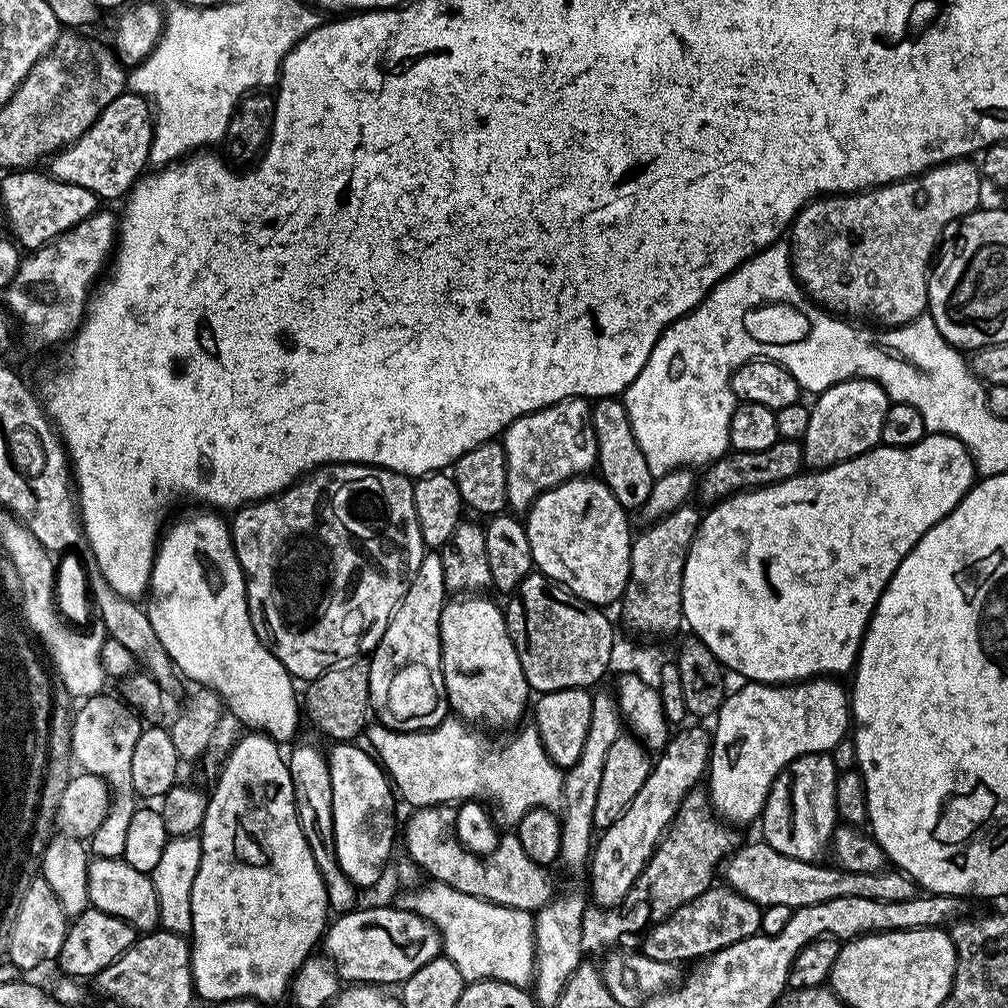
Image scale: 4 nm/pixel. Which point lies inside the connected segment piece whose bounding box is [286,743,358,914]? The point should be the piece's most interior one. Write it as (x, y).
(308, 764)

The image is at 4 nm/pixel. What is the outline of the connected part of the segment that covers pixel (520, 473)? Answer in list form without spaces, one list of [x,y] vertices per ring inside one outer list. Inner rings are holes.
[[[573,398],[532,412],[529,416],[519,416],[513,424],[509,424],[504,429],[502,443],[506,450],[508,508],[524,514],[546,490],[567,480],[573,480],[575,476],[591,473],[596,468],[598,442],[596,441],[596,431],[592,425],[592,404],[584,398]]]

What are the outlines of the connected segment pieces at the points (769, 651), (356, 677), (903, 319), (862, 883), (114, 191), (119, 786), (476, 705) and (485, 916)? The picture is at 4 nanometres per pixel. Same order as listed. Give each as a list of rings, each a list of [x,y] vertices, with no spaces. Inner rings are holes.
[[[941,432],[925,434],[917,442],[905,448],[877,446],[861,456],[850,458],[841,464],[819,470],[805,470],[799,476],[786,482],[771,484],[765,488],[754,488],[747,492],[737,492],[713,503],[709,512],[703,513],[696,531],[694,542],[686,558],[686,570],[682,578],[682,606],[684,607],[684,624],[692,627],[691,635],[704,643],[704,647],[718,658],[729,673],[741,672],[743,679],[757,684],[794,684],[813,678],[836,678],[839,672],[851,673],[860,657],[860,647],[864,641],[864,631],[872,620],[872,611],[880,601],[880,595],[886,590],[894,570],[906,554],[921,540],[931,528],[946,514],[962,502],[962,498],[972,489],[977,479],[975,463],[968,455],[968,448],[958,438],[943,436]]]
[[[356,658],[329,668],[311,681],[307,688],[308,693],[302,696],[303,711],[307,719],[308,716],[312,719],[314,727],[321,728],[329,736],[329,741],[352,742],[359,732],[361,735],[367,729],[370,723],[370,670],[367,659]]]
[[[968,158],[952,160],[918,176],[911,176],[909,180],[881,184],[878,188],[862,192],[824,194],[812,200],[790,225],[792,272],[801,288],[821,308],[833,314],[873,316],[880,326],[908,324],[925,315],[930,265],[934,260],[932,251],[940,235],[947,230],[948,224],[963,221],[965,216],[977,211],[982,204],[982,172],[972,163]]]
[[[757,842],[737,847],[736,851],[724,861],[722,865],[723,883],[731,888],[733,892],[742,894],[747,900],[753,900],[760,905],[761,909],[770,906],[790,906],[793,910],[802,906],[814,906],[818,902],[830,902],[830,898],[874,898],[874,902],[906,902],[918,895],[918,885],[911,876],[899,870],[885,870],[874,874],[858,874],[847,872],[839,866],[827,868],[824,862],[813,862],[811,860],[799,860],[790,858],[786,854],[778,854],[768,844]]]
[[[126,90],[121,96],[114,98],[114,102],[106,106],[106,110],[102,110],[102,114],[88,127],[86,134],[51,157],[50,175],[62,182],[86,186],[86,190],[90,190],[101,201],[119,201],[127,197],[132,185],[149,167],[148,155],[152,149],[153,135],[154,112],[149,101]]]
[[[108,695],[89,696],[81,703],[84,705],[80,709],[75,709],[72,720],[72,755],[83,771],[89,772],[91,776],[104,777],[110,789],[106,818],[102,818],[102,826],[98,826],[90,838],[91,855],[120,858],[126,850],[130,818],[134,818],[138,807],[138,797],[132,789],[130,758],[134,758],[134,742],[138,742],[140,737],[142,720],[119,695]]]
[[[472,594],[467,598],[452,598],[447,601],[442,610],[442,618],[440,619],[440,661],[442,662],[442,670],[444,671],[444,691],[446,693],[446,703],[453,713],[459,719],[467,722],[472,726],[483,726],[488,728],[508,728],[511,724],[519,725],[520,719],[524,716],[524,707],[530,704],[530,689],[526,682],[526,674],[522,674],[522,662],[518,662],[518,650],[514,646],[514,642],[508,633],[508,621],[506,612],[503,607],[500,608],[492,600],[487,600],[487,595]]]
[[[440,881],[411,889],[398,900],[398,906],[430,921],[439,930],[441,949],[454,962],[465,983],[500,980],[516,988],[529,987],[535,977],[535,915],[517,907],[504,907],[465,894]]]

